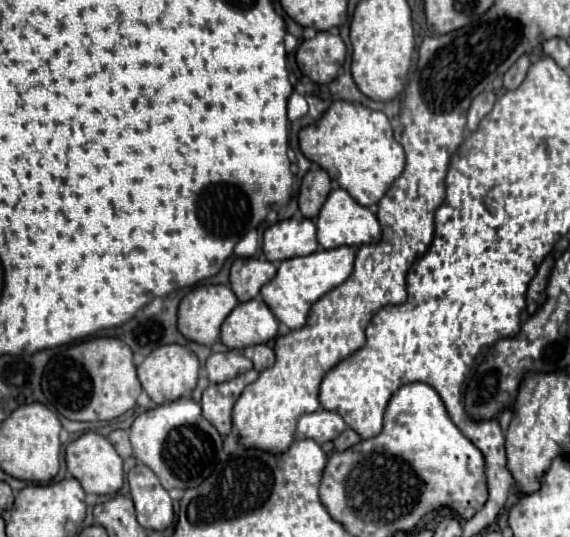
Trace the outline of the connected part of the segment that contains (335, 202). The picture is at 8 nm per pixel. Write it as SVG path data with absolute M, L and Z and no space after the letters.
M334 189L330 191L318 219L316 219L316 227L318 227L318 243L324 249L334 249L334 247L342 247L342 245L362 245L362 243L378 243L382 237L382 229L378 223L378 217L364 205L356 203L348 191L344 189Z

